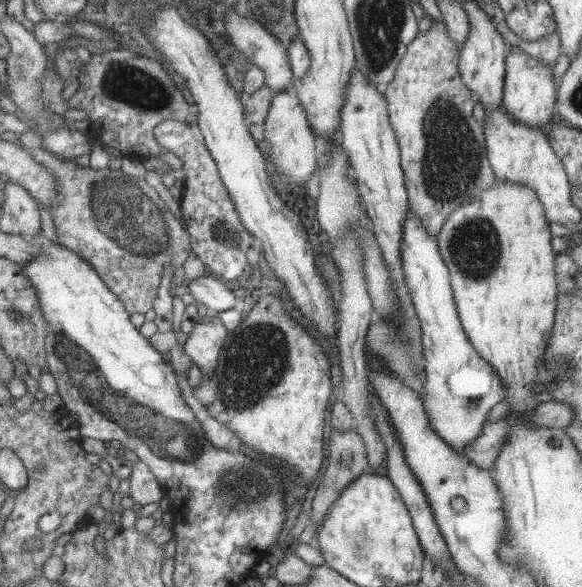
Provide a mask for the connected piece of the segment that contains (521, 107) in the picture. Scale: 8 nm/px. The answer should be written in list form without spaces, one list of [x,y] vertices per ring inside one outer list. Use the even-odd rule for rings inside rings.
[[[511,47],[506,56],[506,73],[504,82],[504,93],[502,98],[502,105],[506,111],[516,120],[523,124],[529,125],[543,130],[543,126],[551,120],[553,112],[556,111],[557,93],[559,80],[555,78],[553,67],[542,60],[529,56],[517,47]]]

